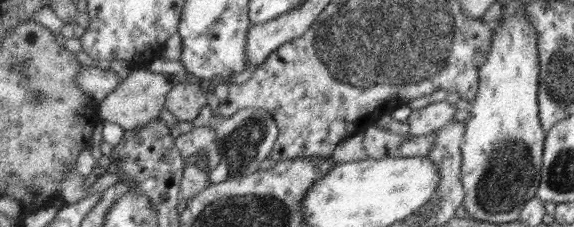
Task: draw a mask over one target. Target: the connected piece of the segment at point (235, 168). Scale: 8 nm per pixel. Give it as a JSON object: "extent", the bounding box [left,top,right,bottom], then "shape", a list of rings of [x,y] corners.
{"extent":[207,109,278,184],"shape":[[[243,109],[228,118],[215,116],[209,127],[216,133],[215,143],[221,154],[221,161],[216,165],[215,170],[207,172],[213,184],[249,176],[260,170],[262,162],[268,158],[274,148],[278,136],[275,120],[267,112],[259,109]]]}

